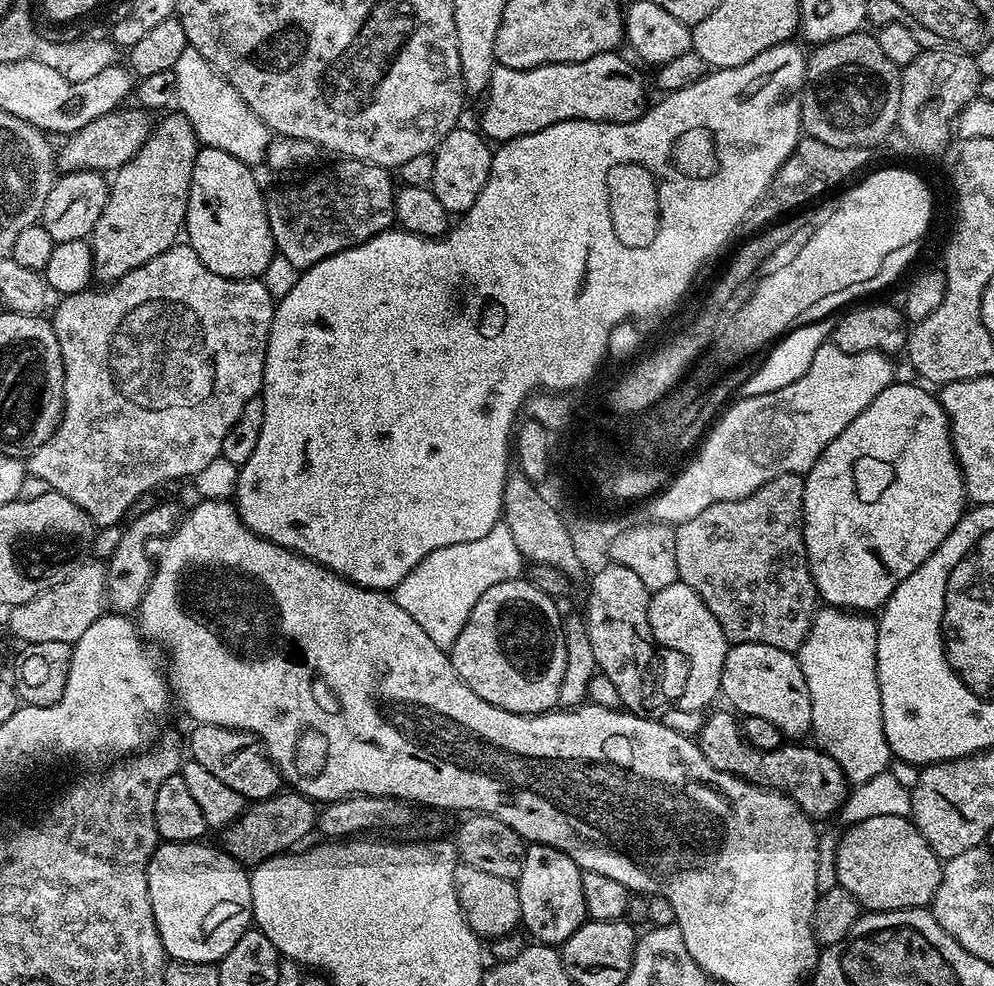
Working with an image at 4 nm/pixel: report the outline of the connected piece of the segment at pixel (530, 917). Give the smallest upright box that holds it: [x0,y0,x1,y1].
[516,842,586,946]

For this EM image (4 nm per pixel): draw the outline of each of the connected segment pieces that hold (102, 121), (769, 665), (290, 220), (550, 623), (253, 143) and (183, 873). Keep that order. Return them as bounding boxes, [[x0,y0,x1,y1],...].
[[58,110,150,174],[720,643,812,737],[266,158,397,270],[450,578,566,716],[174,48,270,166],[148,842,253,964]]

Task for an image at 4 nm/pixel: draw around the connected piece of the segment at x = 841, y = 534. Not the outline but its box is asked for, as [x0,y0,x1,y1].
[804,382,966,610]

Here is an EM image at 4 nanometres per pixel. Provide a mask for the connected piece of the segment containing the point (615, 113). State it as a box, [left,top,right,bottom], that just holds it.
[479,51,646,142]

